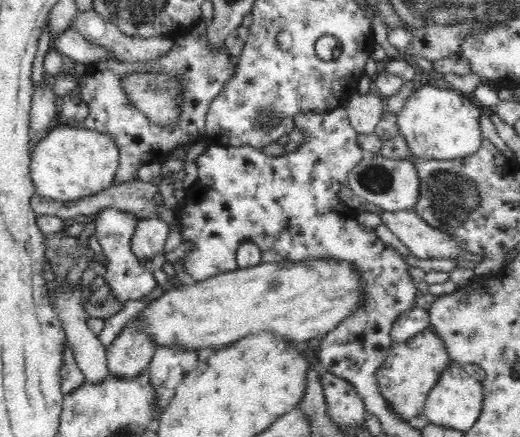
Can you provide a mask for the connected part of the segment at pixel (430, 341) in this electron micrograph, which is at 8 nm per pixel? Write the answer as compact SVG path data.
M427 327L410 340L390 347L382 366L376 371L380 392L398 416L411 421L422 413L430 389L436 384L440 373L452 362L444 341L432 331L432 327Z

